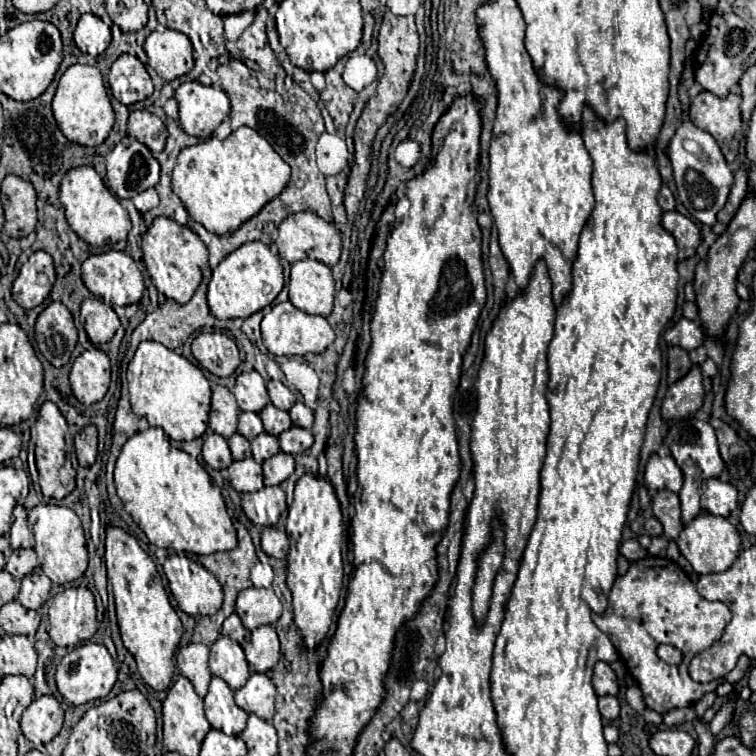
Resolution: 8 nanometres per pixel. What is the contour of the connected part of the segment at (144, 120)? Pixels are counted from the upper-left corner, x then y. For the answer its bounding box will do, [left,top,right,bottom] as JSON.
[128,110,166,154]

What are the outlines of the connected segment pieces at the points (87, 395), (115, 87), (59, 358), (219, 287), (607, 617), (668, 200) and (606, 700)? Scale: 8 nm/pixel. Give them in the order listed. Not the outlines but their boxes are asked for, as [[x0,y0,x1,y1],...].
[[70,350,110,406],[110,54,154,106],[34,302,78,366],[208,242,284,320],[592,556,751,714],[658,184,676,212],[598,696,620,720]]

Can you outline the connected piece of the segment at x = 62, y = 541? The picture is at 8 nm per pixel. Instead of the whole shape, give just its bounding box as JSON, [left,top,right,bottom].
[27,442,88,586]

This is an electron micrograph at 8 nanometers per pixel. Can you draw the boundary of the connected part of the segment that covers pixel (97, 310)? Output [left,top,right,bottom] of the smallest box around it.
[80,298,120,344]

